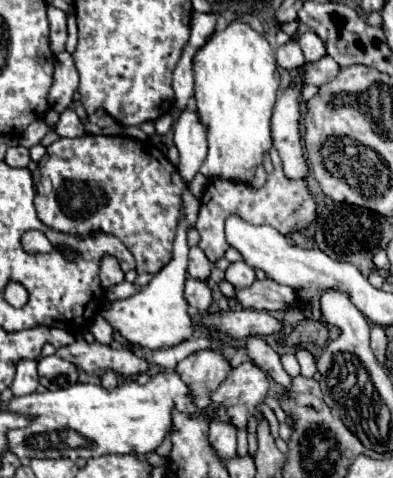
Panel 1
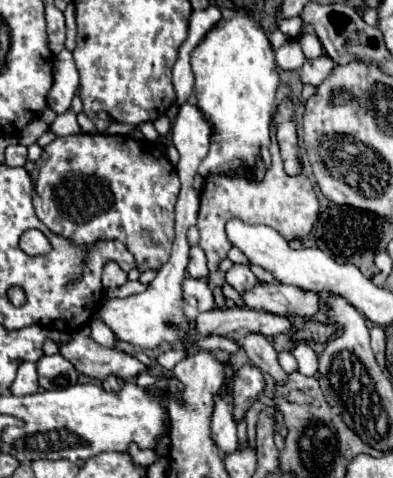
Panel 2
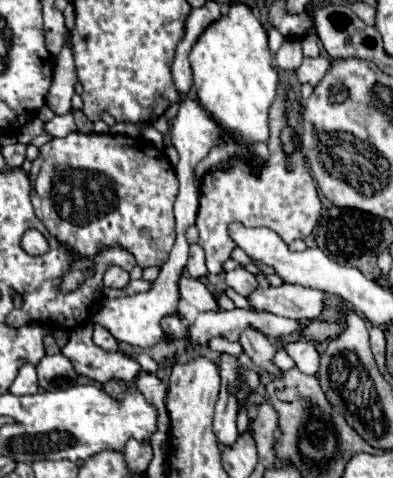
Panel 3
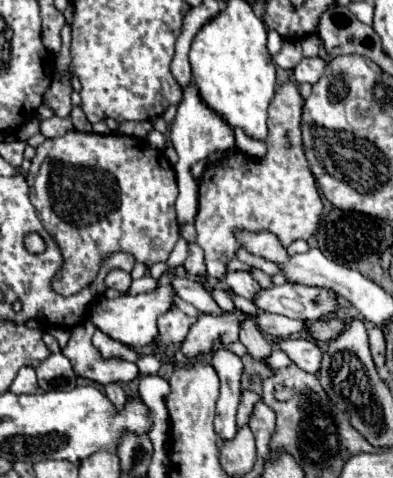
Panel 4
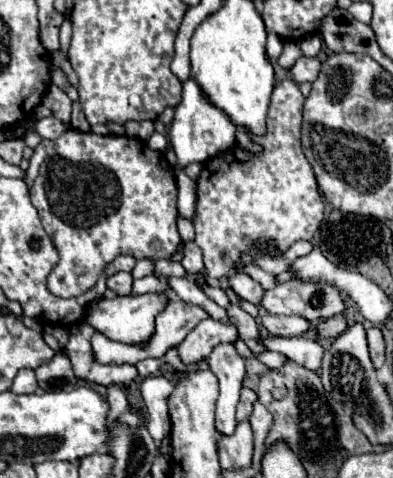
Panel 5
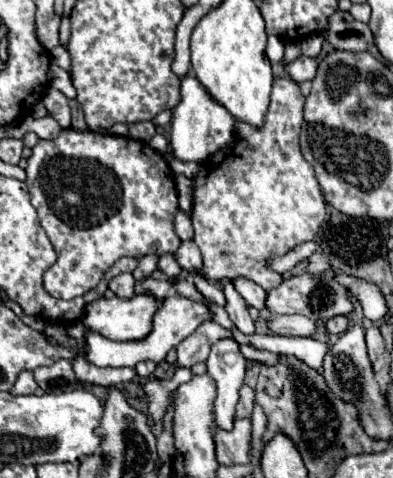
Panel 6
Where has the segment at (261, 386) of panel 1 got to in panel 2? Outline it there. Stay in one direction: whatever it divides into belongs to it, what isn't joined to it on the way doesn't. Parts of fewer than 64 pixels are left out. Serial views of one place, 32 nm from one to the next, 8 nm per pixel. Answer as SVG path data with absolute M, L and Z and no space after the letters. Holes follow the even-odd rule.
M242 366L234 372L234 380L224 386L234 396L234 416L240 420L256 396L264 390L262 372L254 366Z

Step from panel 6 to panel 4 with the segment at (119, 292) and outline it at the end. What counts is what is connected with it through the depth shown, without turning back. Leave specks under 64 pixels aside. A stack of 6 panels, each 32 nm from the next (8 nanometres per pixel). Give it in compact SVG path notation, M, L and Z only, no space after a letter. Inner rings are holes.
M112 270L106 276L106 286L118 290L120 294L126 294L130 290L130 284L132 284L132 276L128 272L124 272L124 270Z

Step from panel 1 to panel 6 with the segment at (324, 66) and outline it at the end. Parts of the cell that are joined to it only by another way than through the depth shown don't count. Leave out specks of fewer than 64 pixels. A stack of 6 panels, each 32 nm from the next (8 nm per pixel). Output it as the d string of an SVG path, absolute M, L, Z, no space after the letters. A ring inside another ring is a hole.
M300 56L288 64L284 64L286 68L286 74L294 80L294 82L304 82L304 80L312 80L316 76L316 68L318 68L318 62L314 58L306 58L306 56Z

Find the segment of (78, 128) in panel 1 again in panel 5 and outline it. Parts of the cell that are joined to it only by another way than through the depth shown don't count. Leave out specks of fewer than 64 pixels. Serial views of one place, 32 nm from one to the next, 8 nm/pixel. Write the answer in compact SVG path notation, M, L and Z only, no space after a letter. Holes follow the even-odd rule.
M54 116L34 120L32 128L34 128L34 132L38 132L42 138L48 138L48 140L56 140L56 136L60 136L64 130L68 130L68 126L60 124L60 120L56 120Z

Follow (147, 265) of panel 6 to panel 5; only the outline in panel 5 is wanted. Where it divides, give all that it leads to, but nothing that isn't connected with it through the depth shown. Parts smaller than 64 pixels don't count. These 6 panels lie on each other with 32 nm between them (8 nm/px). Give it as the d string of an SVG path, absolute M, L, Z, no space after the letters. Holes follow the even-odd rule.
M142 259L137 261L136 266L131 274L133 279L140 279L144 276L151 275L154 269L154 262L149 259Z

